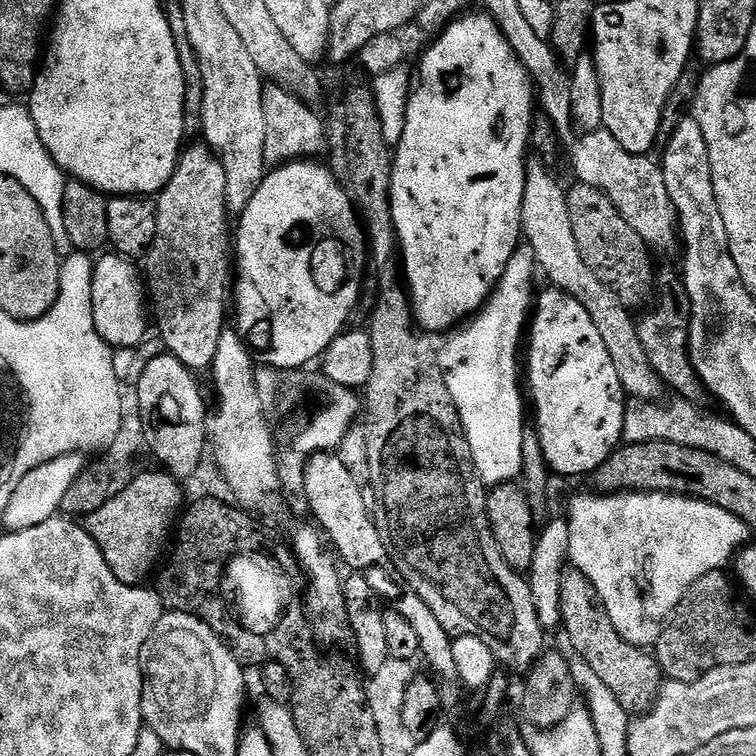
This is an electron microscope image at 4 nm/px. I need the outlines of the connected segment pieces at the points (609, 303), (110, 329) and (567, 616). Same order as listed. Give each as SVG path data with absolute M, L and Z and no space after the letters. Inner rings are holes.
M540 158L529 159L526 163L526 186L522 194L522 236L536 255L541 273L548 275L548 284L570 294L582 306L602 337L602 343L614 362L618 382L622 382L625 393L636 402L656 402L661 398L662 381L654 366L646 358L642 344L638 342L634 316L624 303L617 298L612 289L607 288L586 266L578 242L574 242L574 228L570 226L567 191L548 173L545 161ZM633 316L633 320L632 320Z
M101 255L92 269L92 313L96 332L113 350L136 350L150 332L150 308L146 303L146 280L129 257Z
M571 566L565 567L562 574L560 623L562 632L568 635L568 644L573 648L571 651L580 656L582 662L586 662L586 666L598 674L598 678L602 678L604 685L614 693L618 702L622 702L629 714L643 714L651 709L666 680L660 663L651 651L628 644L620 637L590 578L586 578L582 570Z

